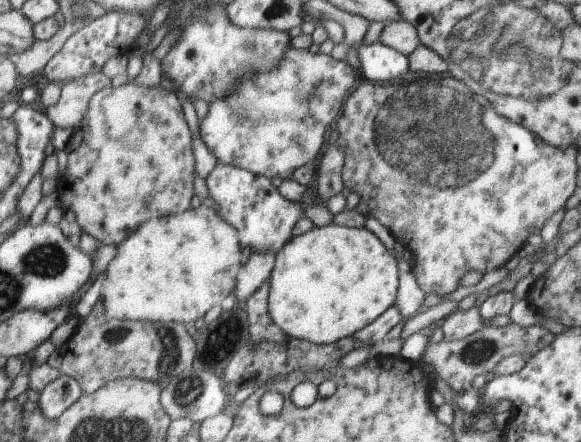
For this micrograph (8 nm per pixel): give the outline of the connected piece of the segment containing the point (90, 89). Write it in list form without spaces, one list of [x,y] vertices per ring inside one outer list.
[[[103,72],[90,73],[80,79],[61,85],[60,101],[43,111],[56,127],[77,127],[84,119],[90,99],[111,85],[111,79]]]

